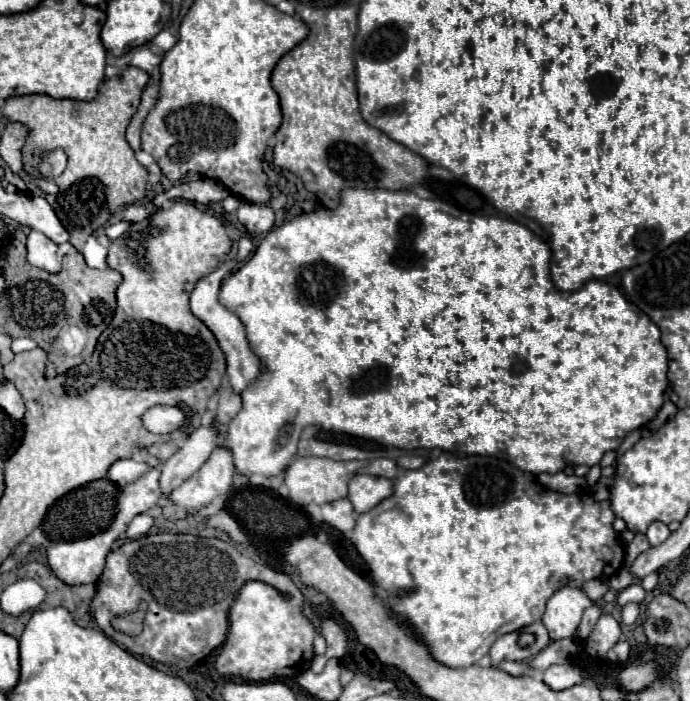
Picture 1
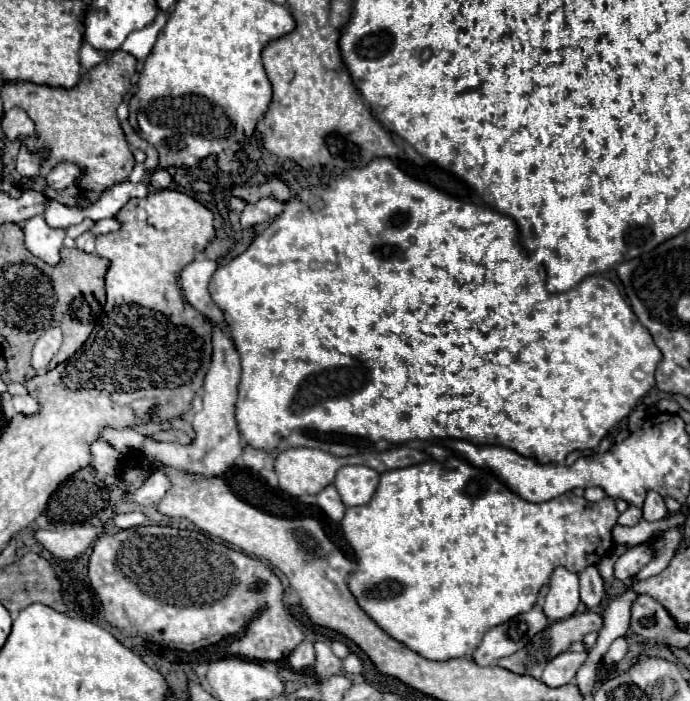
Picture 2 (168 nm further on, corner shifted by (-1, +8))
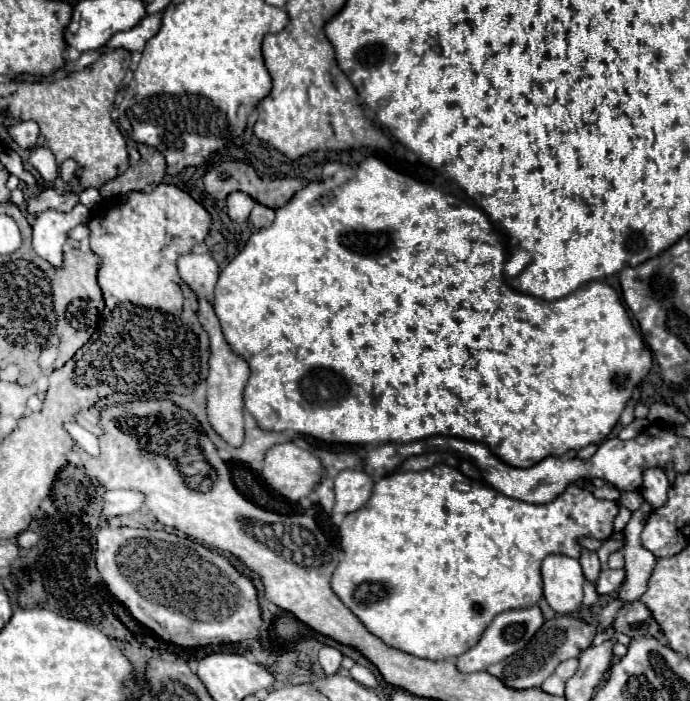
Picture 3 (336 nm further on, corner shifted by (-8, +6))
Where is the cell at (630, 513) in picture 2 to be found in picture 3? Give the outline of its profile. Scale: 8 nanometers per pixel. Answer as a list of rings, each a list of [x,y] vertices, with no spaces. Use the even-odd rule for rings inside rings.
[[[620,492],[620,502],[630,510],[630,512],[634,512],[634,510],[638,510],[638,506],[644,502],[644,498],[642,498],[642,494],[640,492]]]

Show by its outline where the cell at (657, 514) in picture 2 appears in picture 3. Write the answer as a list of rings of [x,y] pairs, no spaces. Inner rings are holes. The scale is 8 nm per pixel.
[[[646,468],[642,472],[642,496],[644,500],[648,500],[654,506],[662,506],[666,504],[666,492],[668,492],[668,478],[666,478],[666,472],[662,468]]]

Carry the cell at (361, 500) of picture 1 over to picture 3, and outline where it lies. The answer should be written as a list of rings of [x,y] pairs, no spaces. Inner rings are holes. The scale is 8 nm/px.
[[[342,470],[334,478],[334,514],[350,514],[366,504],[372,490],[372,478],[362,470]]]

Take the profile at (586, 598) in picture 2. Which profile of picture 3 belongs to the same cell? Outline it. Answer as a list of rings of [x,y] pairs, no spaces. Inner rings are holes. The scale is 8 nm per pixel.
[[[582,550],[580,552],[580,564],[582,564],[582,570],[584,570],[584,576],[586,576],[586,580],[590,580],[592,584],[596,582],[596,578],[598,578],[598,574],[600,574],[600,560],[598,560],[598,556],[596,556],[596,552],[590,552],[590,550]]]

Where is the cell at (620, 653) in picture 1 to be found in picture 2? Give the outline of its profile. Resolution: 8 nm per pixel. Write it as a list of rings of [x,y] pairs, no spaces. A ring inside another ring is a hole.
[[[617,638],[611,644],[609,652],[605,654],[605,664],[617,664],[625,654],[627,654],[627,640],[625,638]]]

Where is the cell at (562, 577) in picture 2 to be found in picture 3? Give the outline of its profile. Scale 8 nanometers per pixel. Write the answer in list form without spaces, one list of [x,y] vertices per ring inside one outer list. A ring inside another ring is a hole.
[[[548,554],[542,562],[544,598],[558,614],[574,614],[582,608],[584,574],[576,558]]]

